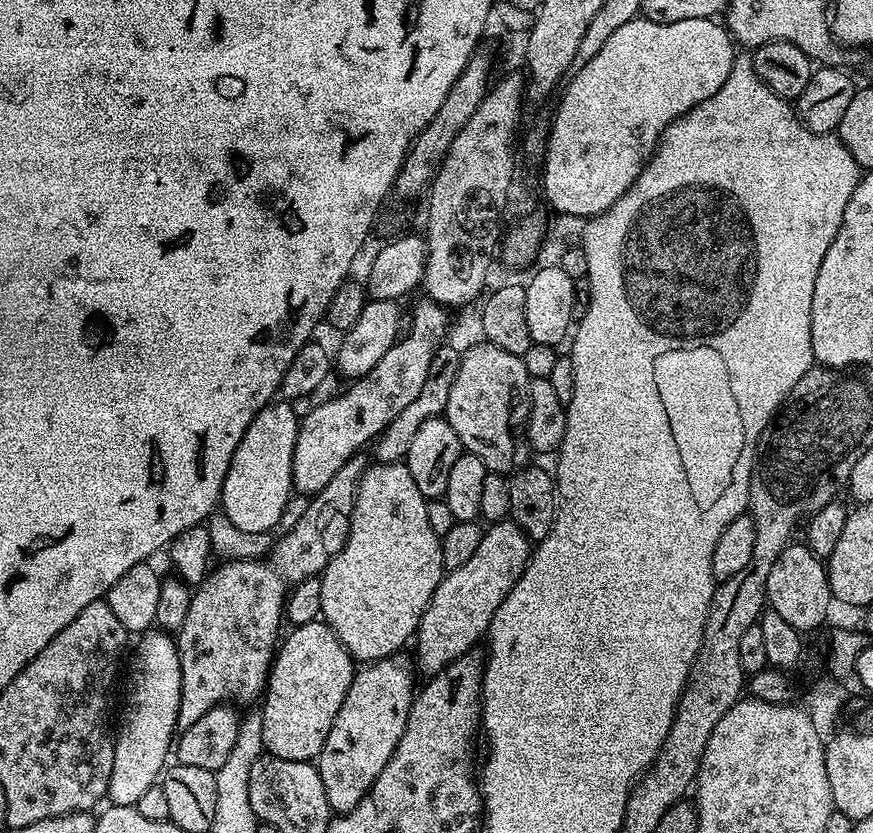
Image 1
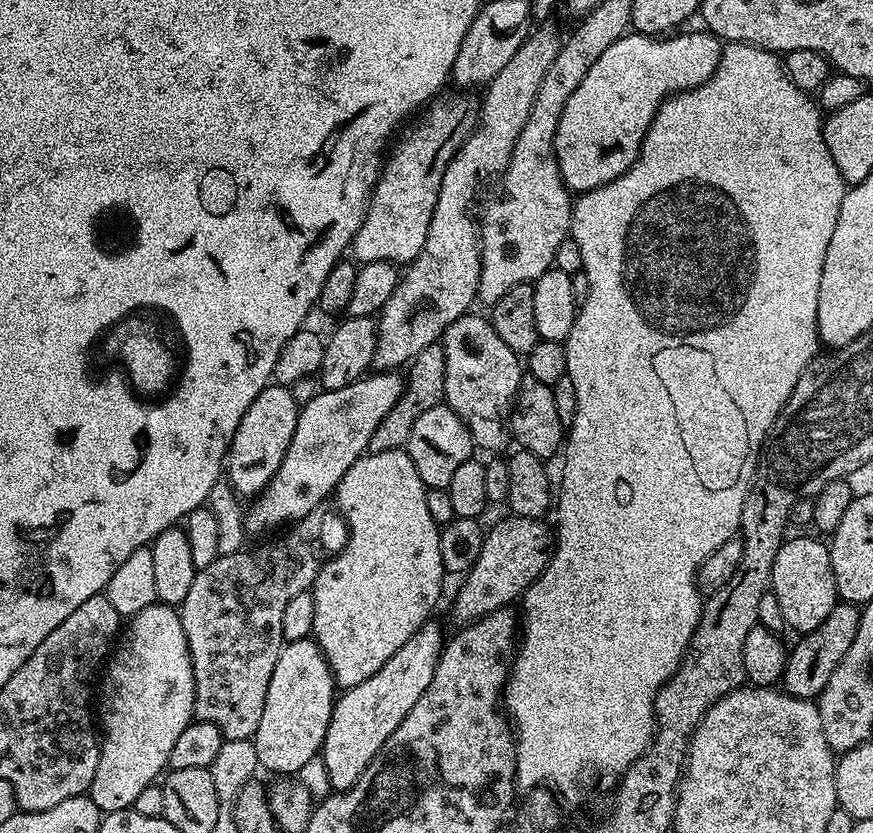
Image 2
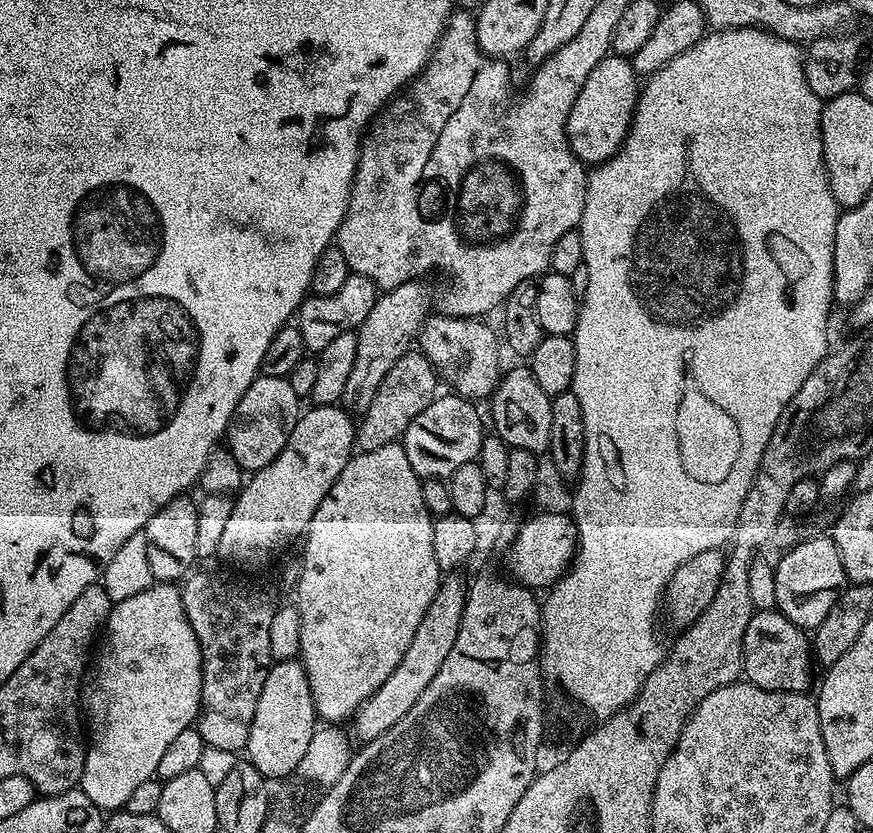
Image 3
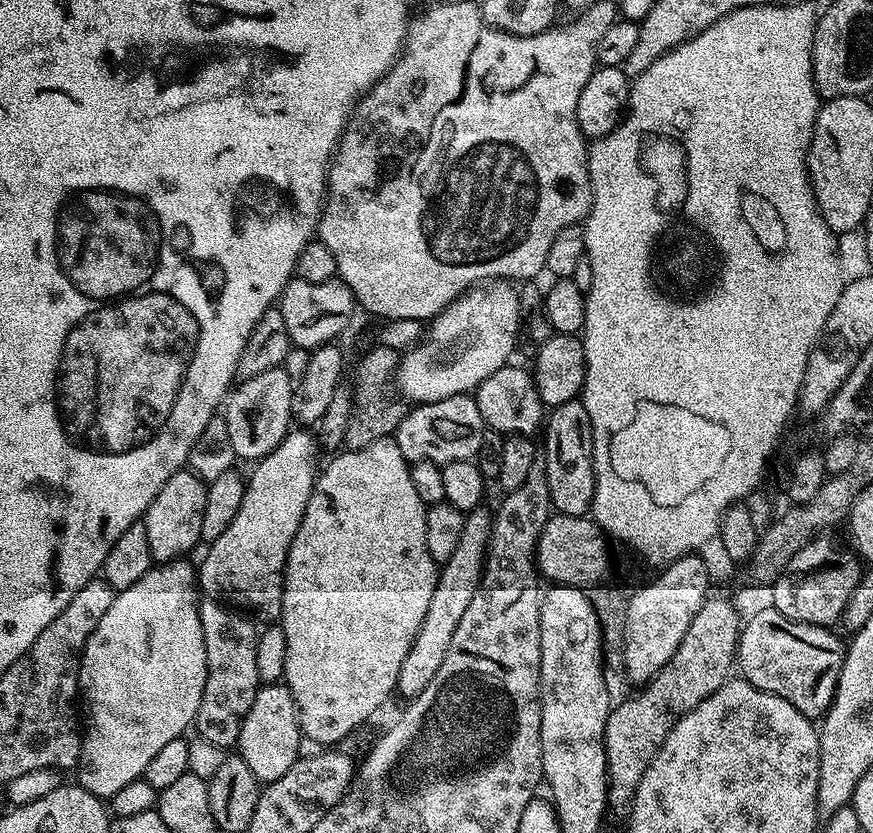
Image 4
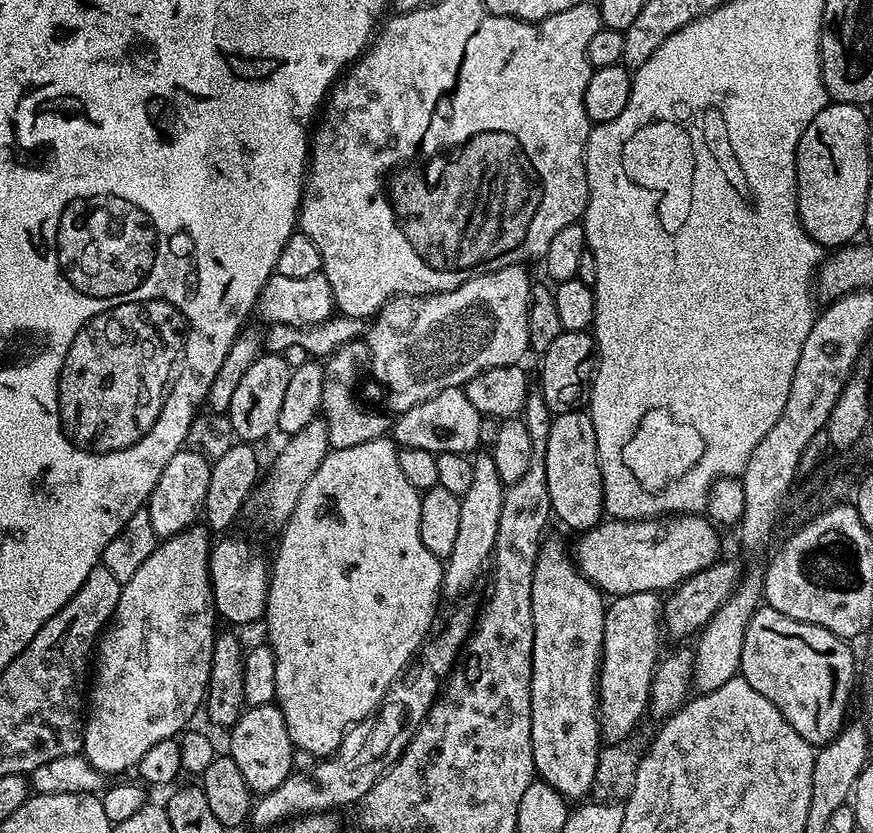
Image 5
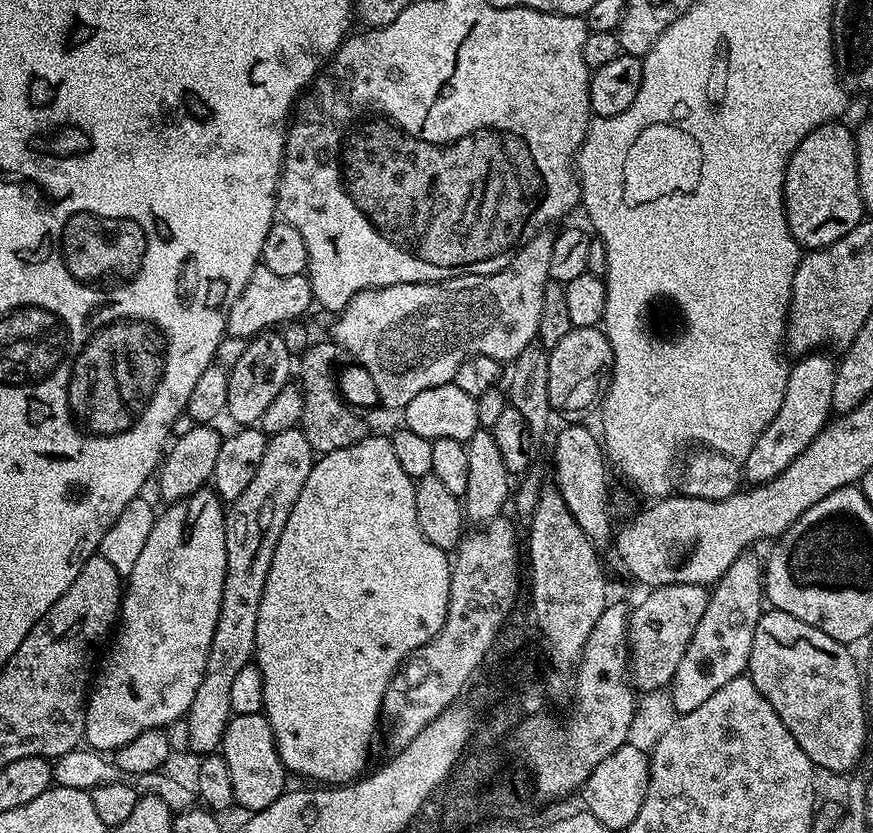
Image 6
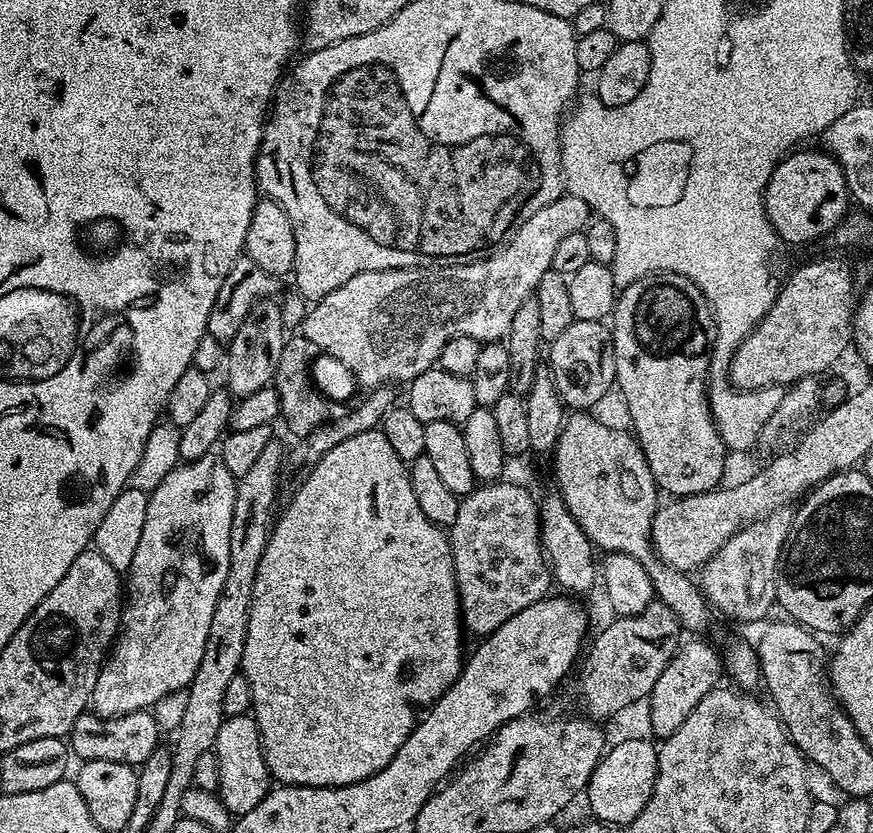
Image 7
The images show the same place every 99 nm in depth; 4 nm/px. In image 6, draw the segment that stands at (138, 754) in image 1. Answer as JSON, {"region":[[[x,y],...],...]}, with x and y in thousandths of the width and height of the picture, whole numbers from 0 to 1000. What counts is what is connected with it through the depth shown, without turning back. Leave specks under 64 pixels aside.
{"region":[[[242,585],[228,586],[222,593],[218,593],[211,600],[204,600],[191,606],[189,615],[184,613],[176,627],[176,636],[167,645],[167,655],[163,655],[163,665],[153,684],[144,694],[144,705],[140,711],[140,724],[135,741],[135,758],[132,760],[133,774],[119,797],[115,808],[108,812],[108,820],[99,837],[96,852],[96,888],[102,899],[109,899],[113,904],[131,905],[140,896],[153,891],[158,881],[178,874],[191,875],[200,864],[214,861],[218,843],[222,843],[222,833],[227,833],[227,819],[231,819],[236,804],[236,790],[241,785],[241,771],[245,766],[245,752],[250,747],[250,732],[254,723],[254,708],[259,694],[259,641],[257,640],[258,606]]]}

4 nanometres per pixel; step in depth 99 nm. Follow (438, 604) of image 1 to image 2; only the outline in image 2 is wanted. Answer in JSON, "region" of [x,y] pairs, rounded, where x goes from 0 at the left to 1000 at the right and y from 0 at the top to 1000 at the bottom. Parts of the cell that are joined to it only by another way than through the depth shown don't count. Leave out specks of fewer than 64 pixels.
{"region":[[[578,618],[574,629],[568,629],[554,641],[554,659],[548,664],[548,675],[534,688],[534,694],[527,701],[527,717],[518,725],[518,739],[526,747],[551,744],[556,735],[565,735],[572,730],[590,726],[593,718],[599,717],[600,707],[606,706],[609,699],[617,694],[619,687],[625,684],[635,657],[635,643],[627,628],[612,622]]]}

